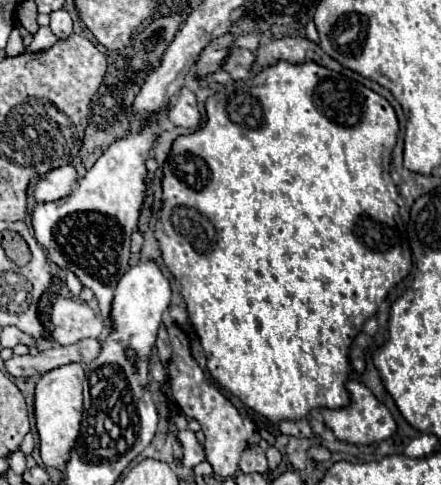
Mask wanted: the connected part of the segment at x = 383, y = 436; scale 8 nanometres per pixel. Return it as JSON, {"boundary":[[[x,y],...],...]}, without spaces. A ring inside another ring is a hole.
{"boundary":[[[351,380],[347,382],[347,392],[351,394],[351,400],[345,408],[337,408],[337,410],[319,408],[319,414],[325,420],[325,426],[331,428],[333,434],[347,444],[373,444],[373,442],[387,440],[395,432],[395,420],[387,410],[387,406],[383,406],[365,384]]]}

